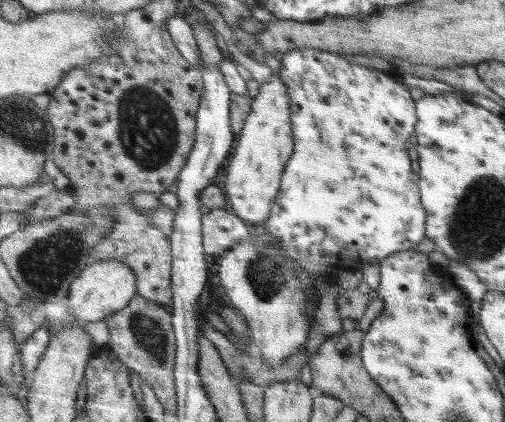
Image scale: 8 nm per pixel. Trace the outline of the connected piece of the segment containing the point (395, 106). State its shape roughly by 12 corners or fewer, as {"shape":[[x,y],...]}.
{"shape":[[284,53],[258,230],[333,287],[425,238],[405,81]]}

